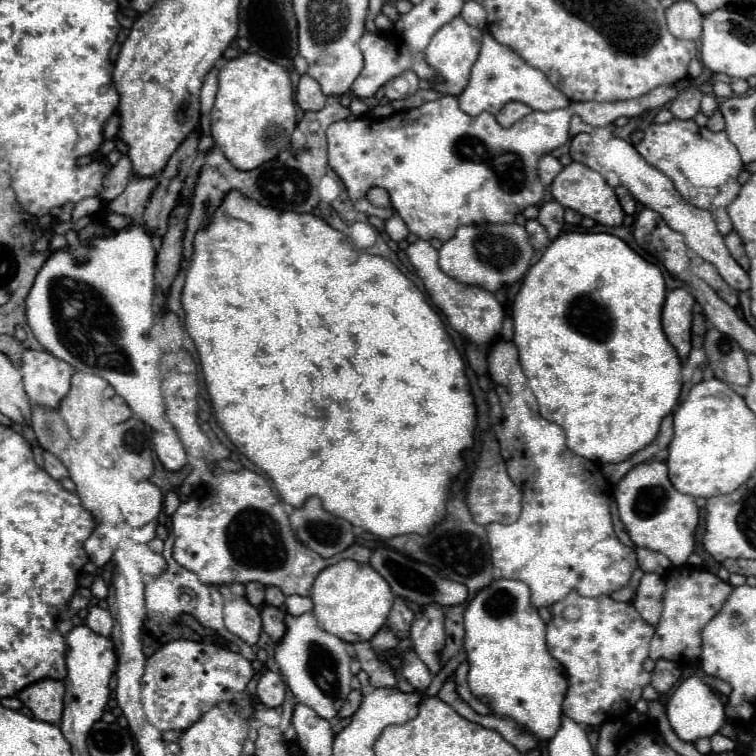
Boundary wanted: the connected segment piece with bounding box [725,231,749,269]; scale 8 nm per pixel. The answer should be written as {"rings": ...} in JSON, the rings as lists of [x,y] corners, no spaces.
{"rings":[[[737,231],[727,233],[727,235],[725,235],[725,243],[727,243],[727,249],[731,251],[731,255],[735,257],[735,261],[737,261],[743,269],[747,269],[747,267],[749,267],[749,259],[747,259],[747,255],[745,255],[743,241],[741,241],[741,237],[737,235]]]}

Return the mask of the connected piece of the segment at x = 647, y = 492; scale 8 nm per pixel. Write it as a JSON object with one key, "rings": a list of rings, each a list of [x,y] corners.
{"rings":[[[651,461],[633,467],[615,485],[613,495],[619,507],[619,517],[625,523],[625,529],[637,547],[659,551],[667,555],[671,563],[677,567],[687,563],[689,555],[695,549],[695,529],[699,525],[699,509],[691,495],[683,495],[671,485],[665,463]]]}

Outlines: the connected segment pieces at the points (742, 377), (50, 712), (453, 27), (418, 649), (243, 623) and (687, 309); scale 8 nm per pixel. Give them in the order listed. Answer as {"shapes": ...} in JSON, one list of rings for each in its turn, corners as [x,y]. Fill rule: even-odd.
{"shapes":[[[[709,329],[705,335],[705,345],[709,367],[715,377],[729,385],[749,385],[747,355],[739,349],[739,343],[717,329]]],[[[43,679],[35,685],[27,685],[27,689],[19,691],[19,699],[25,707],[33,711],[33,715],[41,721],[59,723],[63,713],[63,693],[65,685],[59,679]]],[[[455,17],[447,25],[443,25],[433,35],[429,47],[425,49],[427,65],[431,65],[443,79],[443,85],[431,85],[431,89],[441,93],[441,95],[459,95],[467,87],[469,73],[471,73],[473,63],[479,57],[479,51],[481,51],[481,31],[471,27],[471,25],[467,25],[463,21],[463,17]]],[[[427,605],[423,609],[423,615],[413,621],[411,647],[433,675],[441,671],[439,655],[441,649],[445,647],[445,631],[443,631],[443,609],[439,605]]],[[[235,595],[231,601],[225,601],[225,625],[227,629],[243,639],[247,645],[255,645],[261,633],[261,617],[259,609],[253,607],[247,597]]],[[[673,289],[667,293],[663,305],[663,331],[669,343],[679,353],[681,363],[687,361],[691,351],[691,319],[693,319],[693,295],[687,289]]]]}

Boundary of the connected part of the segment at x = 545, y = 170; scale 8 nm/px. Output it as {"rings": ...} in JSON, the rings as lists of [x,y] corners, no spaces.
{"rings":[[[545,155],[545,157],[539,161],[539,167],[537,167],[541,185],[551,185],[553,179],[559,175],[561,169],[563,169],[563,165],[559,163],[559,159],[555,159],[555,157],[551,157],[551,155]]]}

